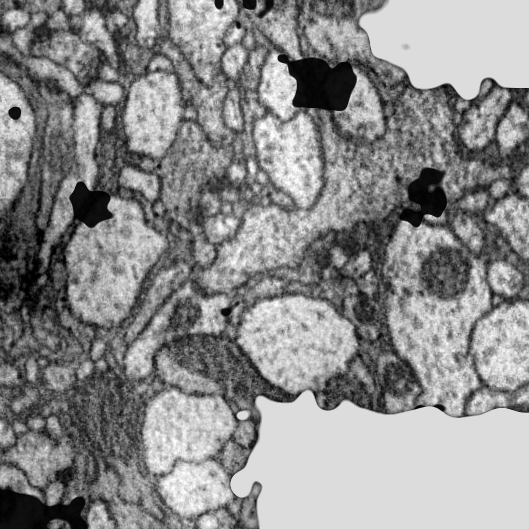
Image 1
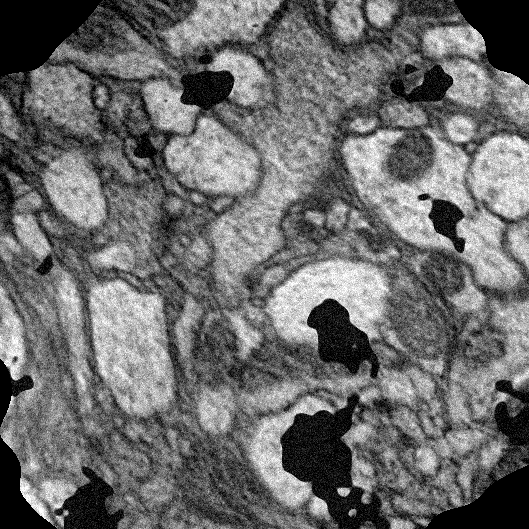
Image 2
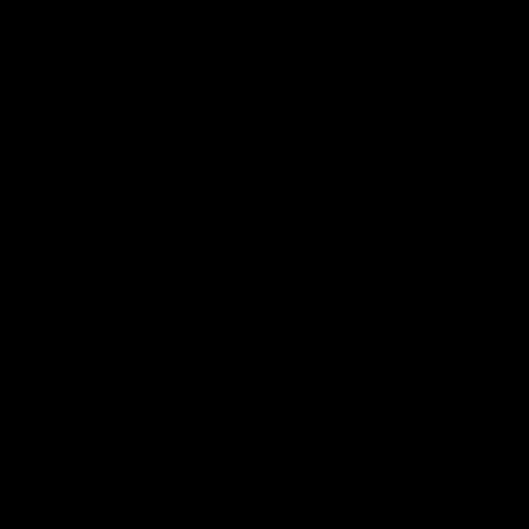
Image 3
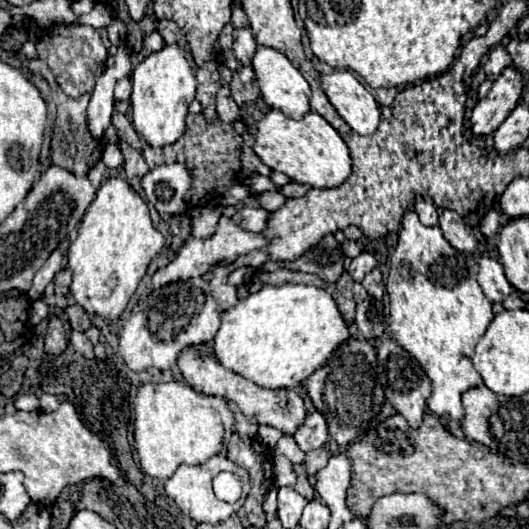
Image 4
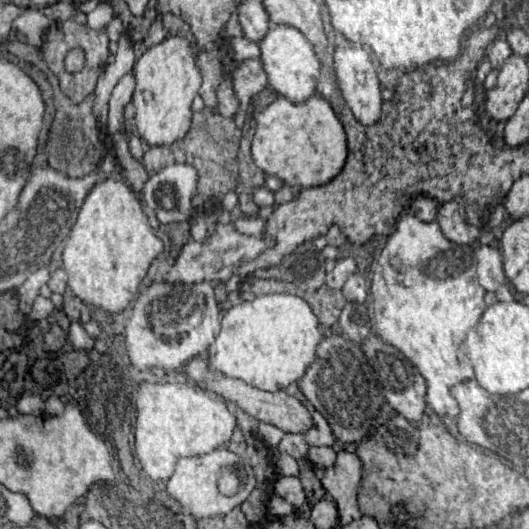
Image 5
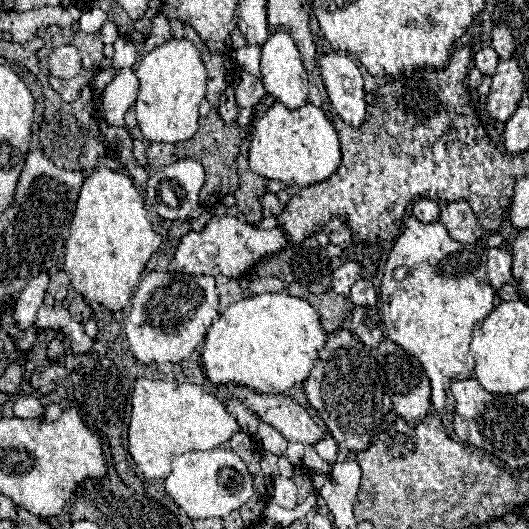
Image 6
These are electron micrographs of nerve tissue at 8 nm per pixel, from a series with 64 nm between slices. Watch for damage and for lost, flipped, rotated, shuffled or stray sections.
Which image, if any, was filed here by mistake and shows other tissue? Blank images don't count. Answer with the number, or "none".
none

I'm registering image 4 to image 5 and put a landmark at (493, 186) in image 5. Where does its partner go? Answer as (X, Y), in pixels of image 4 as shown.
(486, 193)

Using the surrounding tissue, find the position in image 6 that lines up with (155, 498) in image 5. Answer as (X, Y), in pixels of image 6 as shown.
(151, 498)

